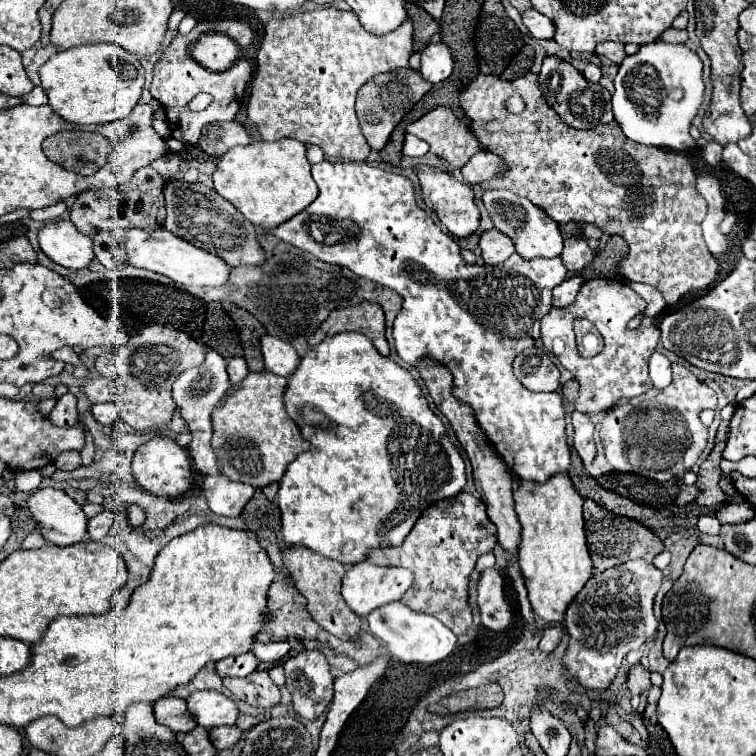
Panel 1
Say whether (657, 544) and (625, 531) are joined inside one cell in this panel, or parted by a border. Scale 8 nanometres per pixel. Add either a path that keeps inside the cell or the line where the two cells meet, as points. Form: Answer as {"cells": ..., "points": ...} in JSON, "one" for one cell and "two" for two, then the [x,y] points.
{"cells":"one","points":[[641,534]]}

